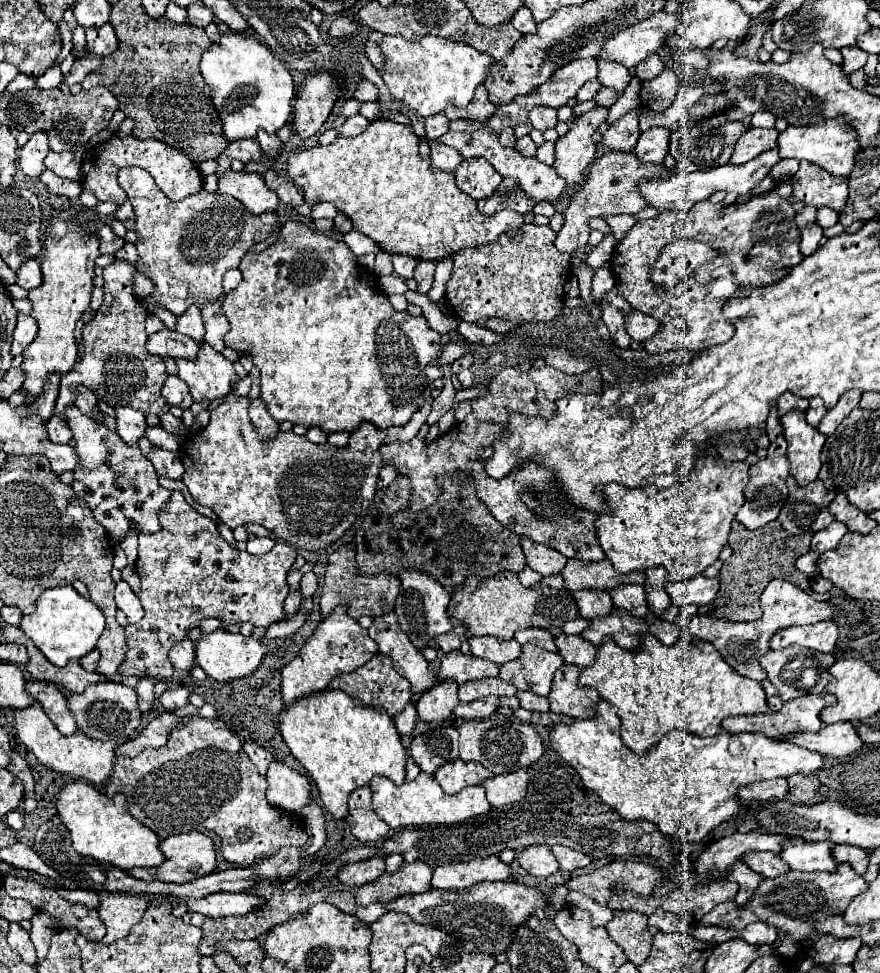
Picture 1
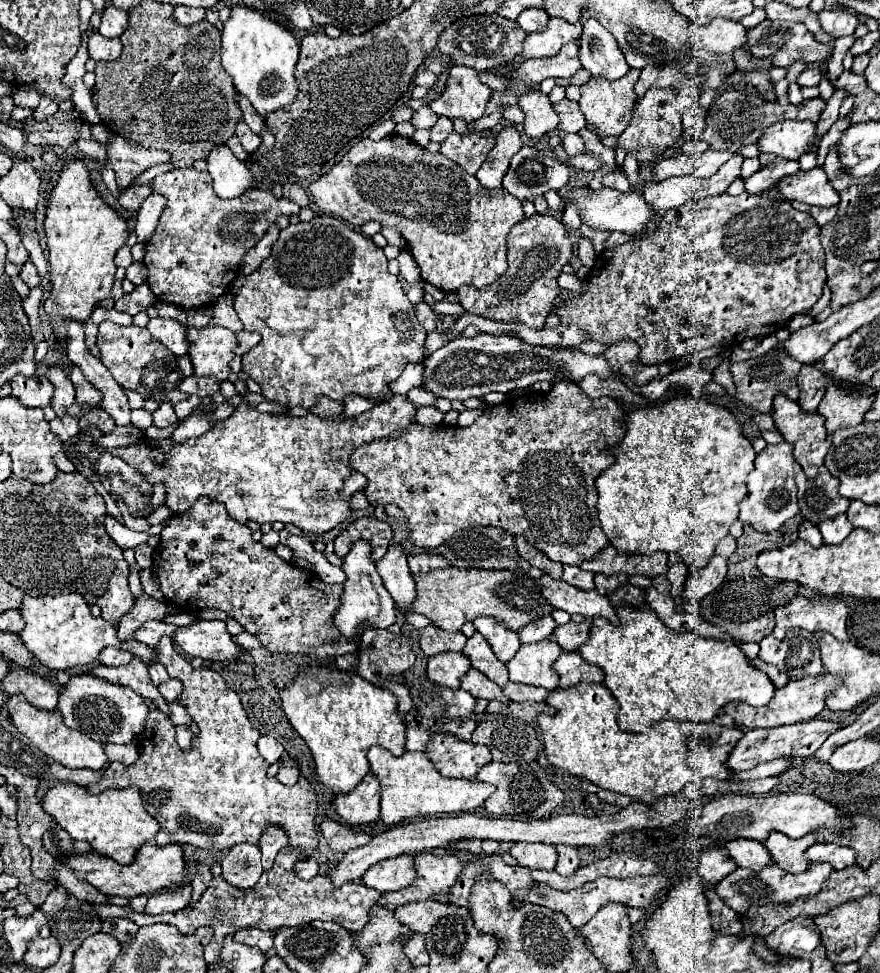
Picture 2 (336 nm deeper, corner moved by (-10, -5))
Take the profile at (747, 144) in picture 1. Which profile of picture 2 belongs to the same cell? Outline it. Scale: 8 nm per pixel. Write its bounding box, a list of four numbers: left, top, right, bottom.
[642,154,744,212]

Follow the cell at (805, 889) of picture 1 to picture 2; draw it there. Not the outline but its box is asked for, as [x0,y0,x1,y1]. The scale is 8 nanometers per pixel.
[716,862,832,914]

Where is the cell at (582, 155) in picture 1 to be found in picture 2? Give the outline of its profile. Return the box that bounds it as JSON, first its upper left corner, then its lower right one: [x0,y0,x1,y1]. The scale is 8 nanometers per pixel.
[580,68,640,136]

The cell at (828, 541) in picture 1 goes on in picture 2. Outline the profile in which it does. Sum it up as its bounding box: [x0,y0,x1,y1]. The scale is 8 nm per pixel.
[818,514,852,544]

